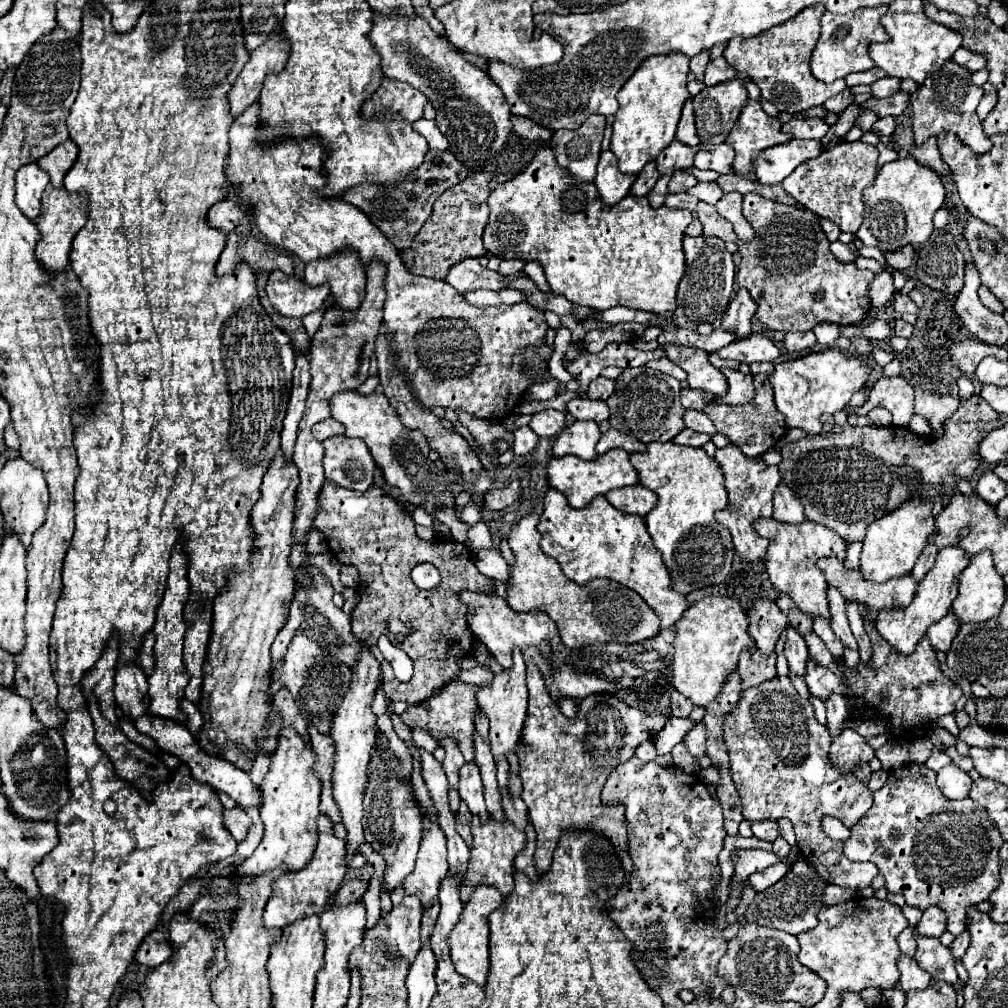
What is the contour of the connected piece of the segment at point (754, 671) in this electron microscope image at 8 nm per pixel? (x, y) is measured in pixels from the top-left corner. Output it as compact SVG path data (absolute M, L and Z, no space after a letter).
M742 652L738 674L742 680L742 690L760 686L772 678L776 678L776 656L760 656L758 652L748 654Z

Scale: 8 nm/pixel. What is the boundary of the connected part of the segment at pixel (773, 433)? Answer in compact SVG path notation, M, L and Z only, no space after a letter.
M764 374L754 376L754 386L756 386L756 396L752 398L752 404L726 406L726 404L714 400L714 402L706 404L706 408L704 408L704 412L710 416L710 420L718 428L718 432L724 434L734 446L738 446L744 452L744 456L750 456L750 458L768 452L788 430L788 428L784 428L784 416L780 416L780 412L774 404L774 392L768 382L768 376L764 376Z

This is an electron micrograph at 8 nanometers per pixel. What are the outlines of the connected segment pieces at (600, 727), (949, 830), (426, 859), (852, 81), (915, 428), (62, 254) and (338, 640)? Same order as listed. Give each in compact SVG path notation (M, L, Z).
M528 664L528 720L524 724L524 740L528 740L528 744L532 744L532 756L524 756L524 760L520 760L522 772L522 800L526 802L528 810L530 810L530 820L532 826L536 830L536 854L534 854L534 862L536 862L536 870L538 874L546 874L546 870L550 868L552 862L552 852L558 846L560 840L560 832L562 836L566 832L582 832L582 830L590 830L590 832L598 832L604 834L606 838L612 836L612 842L618 842L618 846L622 846L622 842L626 840L626 828L624 828L624 810L622 808L604 808L604 804L600 802L600 790L608 778L608 774L622 762L626 762L628 758L634 756L634 750L640 742L656 736L662 726L666 724L670 714L654 714L654 712L640 712L636 708L628 708L624 704L620 704L620 700L616 700L614 696L590 696L588 700L580 700L580 716L576 716L576 720L568 720L566 716L562 716L558 704L550 698L542 674L534 664Z
M908 762L902 768L892 770L890 776L888 776L888 780L886 780L886 784L878 792L874 792L874 804L872 804L872 808L850 828L850 838L844 840L844 854L848 858L852 858L852 860L870 860L870 862L874 862L878 866L880 874L886 880L886 890L888 892L900 892L906 898L908 906L914 906L918 910L926 910L928 906L940 906L946 912L946 918L948 918L948 932L954 934L954 936L958 936L964 930L964 918L966 918L968 908L972 908L972 906L988 900L988 896L996 888L996 884L1000 884L1000 874L998 874L1000 872L1000 856L998 856L998 850L1000 850L1002 842L1004 840L1002 840L996 824L992 824L992 820L988 818L988 814L984 812L984 808L980 808L980 804L976 804L976 800L970 800L970 798L948 800L940 792L940 788L936 786L936 774L930 768L926 768L924 764Z
M422 810L422 826L426 832L422 836L414 872L408 876L408 880L404 880L404 890L408 896L416 896L422 902L422 908L428 910L430 904L438 898L440 882L448 872L448 862L446 862L446 836L444 832L440 832L440 826L434 824L424 810Z
M870 68L870 70L866 70L866 72L854 72L854 74L850 74L848 78L846 78L846 84L848 86L856 86L856 84L872 84L872 82L876 82L876 80L880 80L880 78L884 78L886 76L886 72L882 72L880 68Z
M914 416L912 420L910 420L908 424L908 429L912 430L918 436L930 436L932 434L932 429L929 424L924 420L924 418L920 418L920 416Z
M47 186L41 199L41 214L33 221L40 230L40 240L36 244L36 260L50 274L60 274L68 268L68 254L74 234L86 224L86 196L72 196L64 188Z
M312 566L312 576L316 576L316 588L312 588L312 592L304 592L304 588L298 588L298 592L294 594L292 606L290 606L288 620L286 620L284 628L278 632L278 636L292 640L292 636L302 634L304 630L312 630L312 640L318 642L320 648L332 648L332 656L336 656L340 662L344 662L346 666L352 668L360 654L360 642L356 640L356 636L350 630L350 614L346 614L342 608L336 608L332 604L334 588L324 584L328 580L314 566Z

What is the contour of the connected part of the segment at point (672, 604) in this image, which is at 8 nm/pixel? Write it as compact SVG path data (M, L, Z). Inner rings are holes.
M550 488L544 498L538 532L542 534L540 548L544 554L558 560L562 572L578 586L586 586L594 578L616 580L646 600L646 604L660 616L662 628L672 626L686 610L684 596L670 586L668 570L664 570L662 556L656 552L652 538L648 536L644 518L622 514L604 496L596 496L590 506L576 510L568 502L564 504L562 492Z

